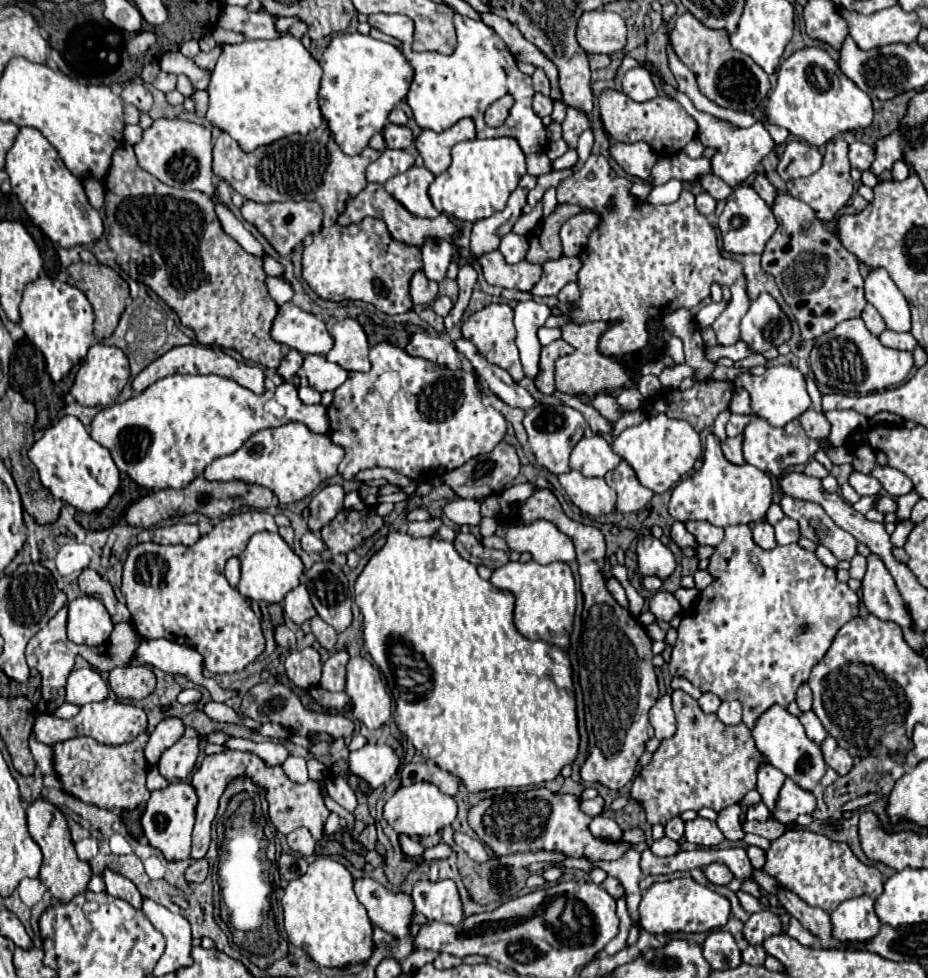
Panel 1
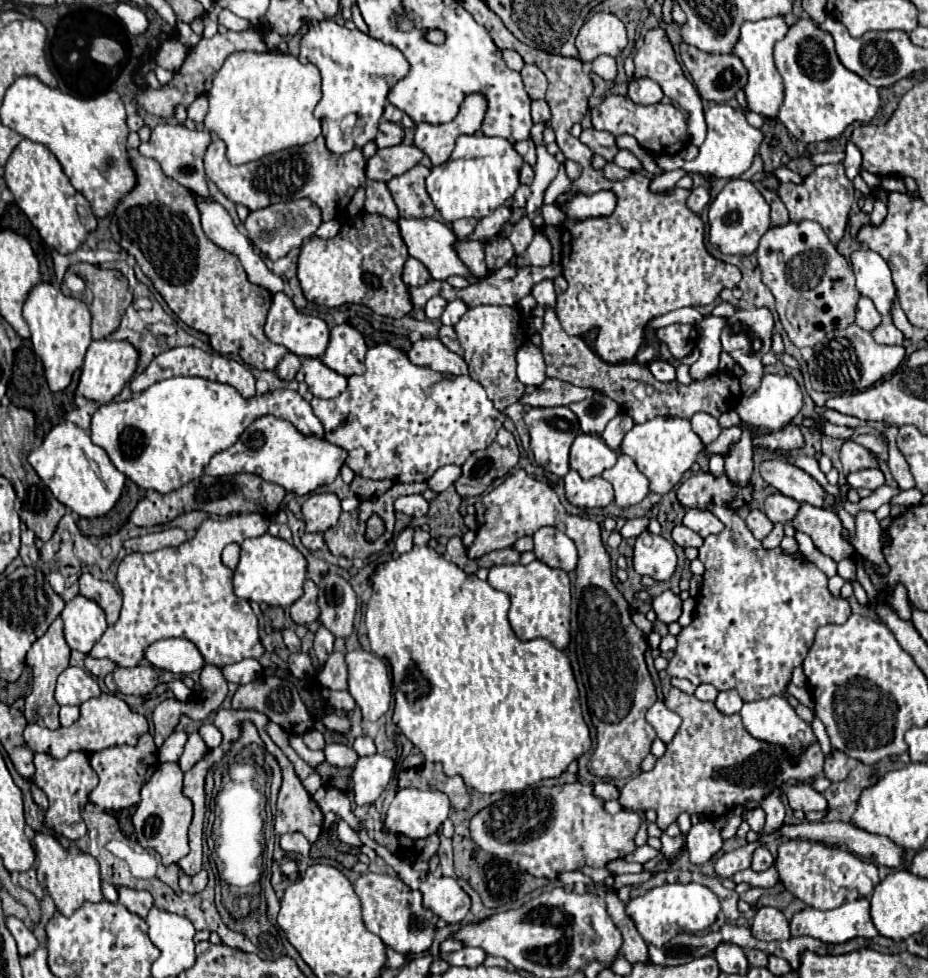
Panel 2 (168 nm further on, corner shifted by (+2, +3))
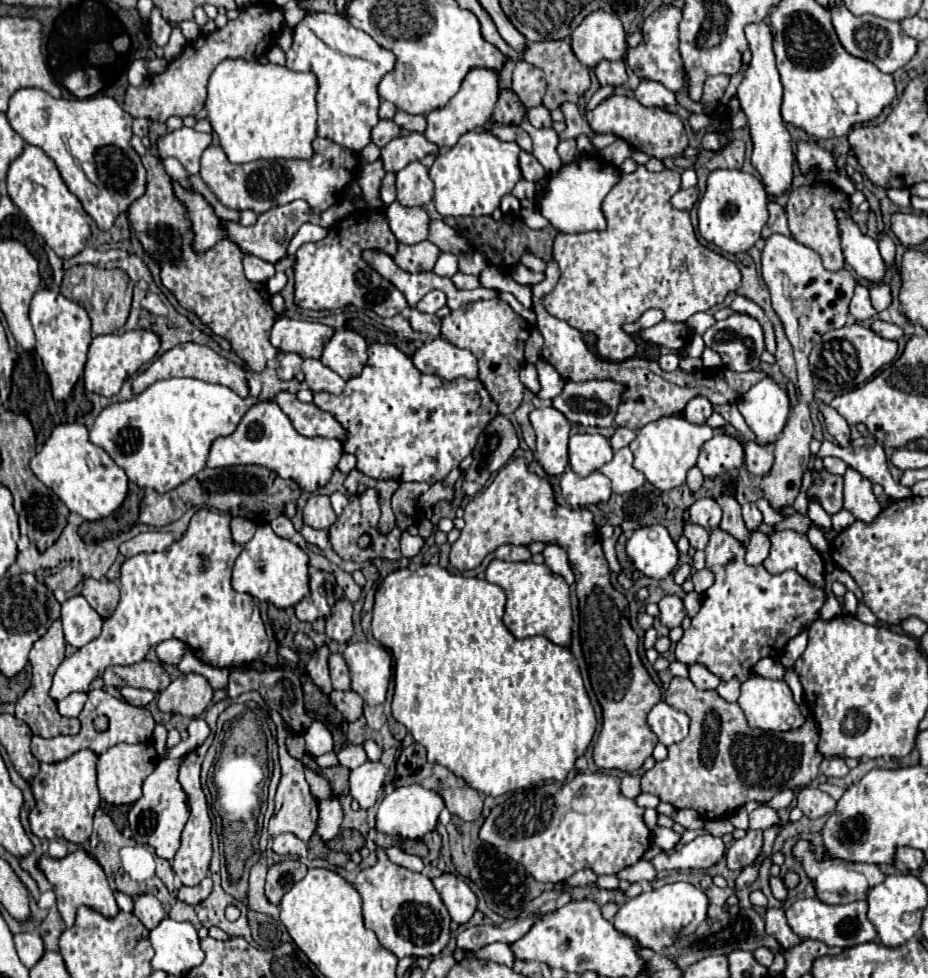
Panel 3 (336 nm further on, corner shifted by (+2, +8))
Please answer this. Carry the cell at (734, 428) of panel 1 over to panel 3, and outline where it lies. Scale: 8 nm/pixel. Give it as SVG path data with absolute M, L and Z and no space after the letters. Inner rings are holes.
M718 433L700 449L696 467L704 477L716 477L742 465L744 449L740 441L728 433Z

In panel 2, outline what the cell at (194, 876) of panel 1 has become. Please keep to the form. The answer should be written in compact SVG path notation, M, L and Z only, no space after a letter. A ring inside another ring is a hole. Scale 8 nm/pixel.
M202 870L200 874L196 874L192 878L190 876L180 878L180 890L186 892L186 894L198 894L198 892L202 892L206 888L206 884L208 884L206 870Z

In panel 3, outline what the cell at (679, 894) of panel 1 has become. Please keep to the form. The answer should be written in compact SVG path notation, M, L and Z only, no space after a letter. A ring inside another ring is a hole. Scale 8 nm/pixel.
M686 881L670 883L660 889L640 893L634 899L628 899L616 913L614 927L618 931L622 931L624 935L628 935L630 939L636 939L642 947L648 947L648 949L660 953L676 937L680 937L684 933L694 933L698 929L698 925L706 919L708 903L710 903L708 895L702 889L698 889L696 885L686 883Z

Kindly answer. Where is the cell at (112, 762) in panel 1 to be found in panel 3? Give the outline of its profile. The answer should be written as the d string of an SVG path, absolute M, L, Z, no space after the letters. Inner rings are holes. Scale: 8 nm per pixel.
M118 743L98 755L98 791L102 801L110 805L128 805L142 797L142 781L152 773L156 767L158 753L152 743Z

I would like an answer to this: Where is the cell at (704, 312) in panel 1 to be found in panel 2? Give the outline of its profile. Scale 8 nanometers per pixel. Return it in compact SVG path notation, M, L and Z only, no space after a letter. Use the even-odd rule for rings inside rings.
M680 308L680 310L674 310L674 312L668 312L660 318L652 318L652 322L648 322L650 328L662 328L662 326L668 326L668 324L696 324L702 320L702 314L696 310L696 308Z

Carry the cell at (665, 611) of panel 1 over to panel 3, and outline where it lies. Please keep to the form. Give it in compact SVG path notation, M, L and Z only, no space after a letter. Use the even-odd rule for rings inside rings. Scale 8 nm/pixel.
M664 595L658 603L660 607L660 621L666 627L678 627L682 623L682 619L686 617L686 609L682 605L682 599L676 595Z

